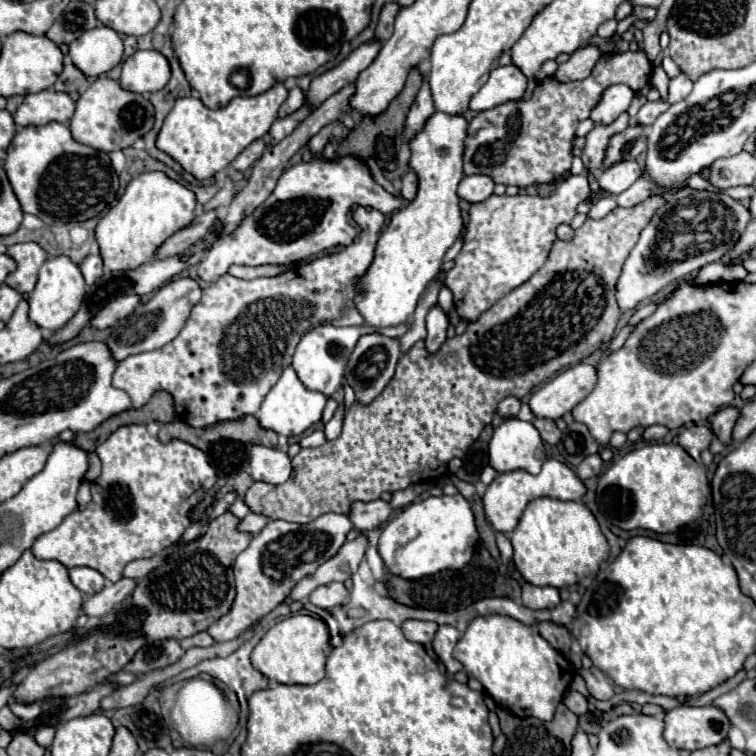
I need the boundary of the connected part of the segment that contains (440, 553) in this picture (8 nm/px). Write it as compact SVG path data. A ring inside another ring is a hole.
M463 495L427 497L391 519L379 537L379 555L385 567L405 579L421 579L443 569L461 569L475 553L479 535L471 505Z

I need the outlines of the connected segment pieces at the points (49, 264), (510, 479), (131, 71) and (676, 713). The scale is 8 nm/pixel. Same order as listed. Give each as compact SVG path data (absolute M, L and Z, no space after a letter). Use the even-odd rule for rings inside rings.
M65 255L51 257L43 263L39 271L39 281L33 293L29 295L29 319L45 331L59 331L59 327L65 327L71 315L79 311L79 303L83 303L85 293L87 293L87 285L79 267Z
M547 459L543 463L543 469L539 475L529 475L527 471L499 473L493 479L493 483L487 485L487 491L483 495L483 511L495 531L511 533L529 501L539 499L539 497L553 497L553 499L561 499L561 501L579 501L583 495L585 495L583 481L561 461Z
M137 51L123 63L121 87L135 93L155 93L169 83L169 63L159 51Z
M675 707L665 713L665 741L675 749L701 749L717 745L727 737L729 719L713 707Z

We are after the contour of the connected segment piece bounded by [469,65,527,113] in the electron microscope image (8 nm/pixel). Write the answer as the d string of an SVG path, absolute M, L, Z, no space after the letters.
M515 65L497 67L495 71L491 71L489 81L471 97L469 109L479 113L505 101L517 101L523 97L525 89L527 77Z

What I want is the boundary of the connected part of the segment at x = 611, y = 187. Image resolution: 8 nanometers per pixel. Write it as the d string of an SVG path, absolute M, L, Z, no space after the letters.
M635 159L615 163L615 167L609 167L599 173L599 185L611 195L619 195L627 187L631 187L641 177L641 167Z

